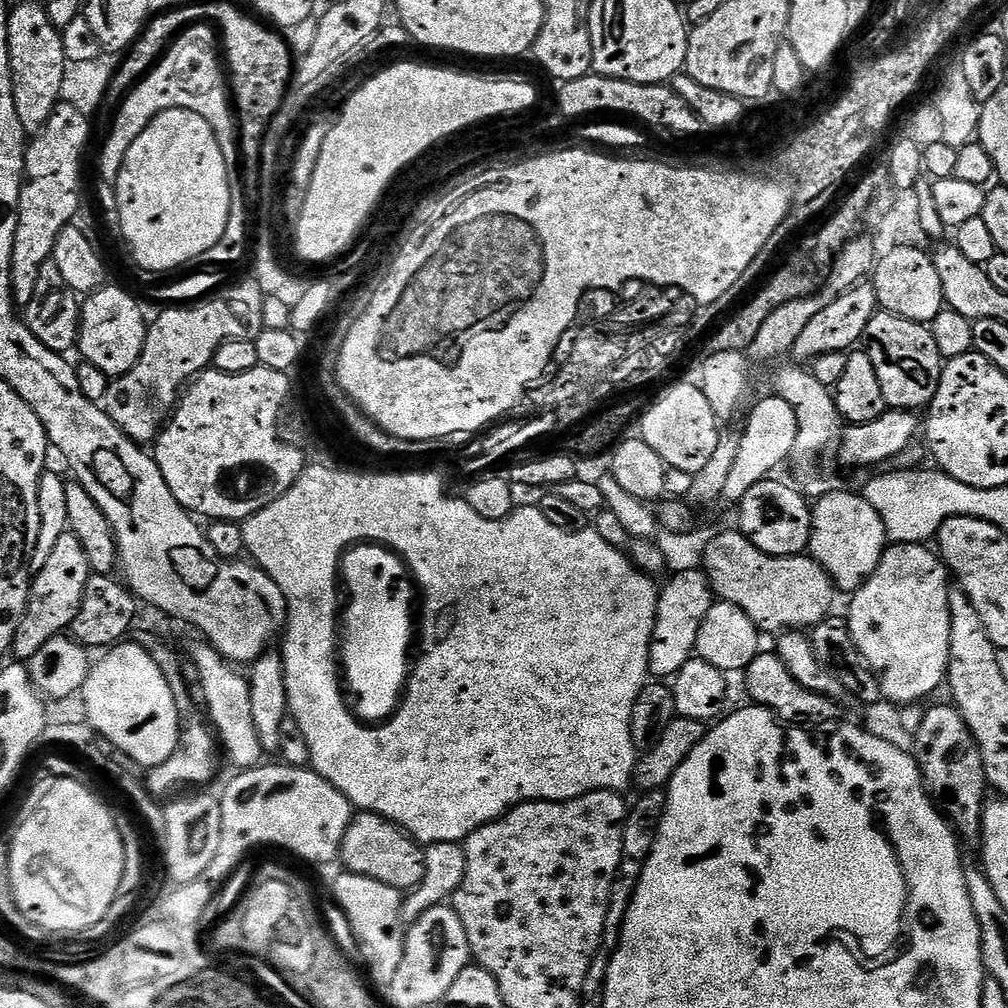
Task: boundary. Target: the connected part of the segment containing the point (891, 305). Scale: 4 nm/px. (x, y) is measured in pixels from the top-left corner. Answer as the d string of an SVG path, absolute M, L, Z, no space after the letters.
M920 246L896 249L878 261L874 271L875 301L883 311L893 312L903 320L931 325L945 311L946 303L935 259L927 256L922 249Z

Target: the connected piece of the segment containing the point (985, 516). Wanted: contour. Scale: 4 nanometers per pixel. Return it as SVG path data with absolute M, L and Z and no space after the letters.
M936 468L884 472L874 477L862 489L864 500L870 502L870 506L882 518L889 541L902 546L929 543L930 538L935 539L939 535L940 528L950 517L976 517L998 525L1000 492L1004 492L1002 487L967 486Z

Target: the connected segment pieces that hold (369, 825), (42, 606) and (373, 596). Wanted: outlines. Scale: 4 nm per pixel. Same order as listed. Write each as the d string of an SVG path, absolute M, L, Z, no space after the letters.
M365 811L353 815L350 826L342 838L339 854L339 859L344 860L343 867L355 876L365 876L401 890L420 888L423 885L424 857L425 853L421 845L413 840L399 824L392 823L384 816L379 816L377 812Z
M67 530L55 543L46 566L40 573L32 577L32 588L28 592L28 609L24 612L11 647L14 656L16 652L17 661L30 661L38 654L38 650L42 650L42 646L46 646L46 642L50 642L65 630L71 629L74 618L80 609L89 575L86 550L80 539Z
M356 546L351 550L345 551L342 557L342 584L348 587L348 613L342 616L342 630L348 636L348 660L344 667L346 671L351 673L352 687L356 688L356 692L350 697L351 703L359 712L362 713L364 722L384 722L395 713L401 699L402 693L405 691L408 677L410 675L410 660L408 664L408 647L412 644L412 628L414 632L414 618L412 622L412 588L414 589L414 580L410 575L407 564L395 552L383 546Z

